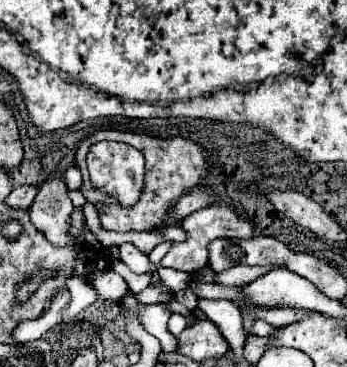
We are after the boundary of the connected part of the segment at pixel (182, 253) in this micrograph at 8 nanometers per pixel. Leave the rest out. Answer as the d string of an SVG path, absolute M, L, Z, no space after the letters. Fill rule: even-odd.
M207 206L203 210L197 210L181 222L181 228L187 232L187 238L183 242L173 242L171 248L167 250L165 258L161 260L161 264L176 271L187 272L187 274L197 274L201 268L205 268L207 258L209 258L207 246L211 244L211 240L217 240L217 238L245 238L245 240L249 240L255 236L253 224L243 220L241 216L237 216L227 206Z

